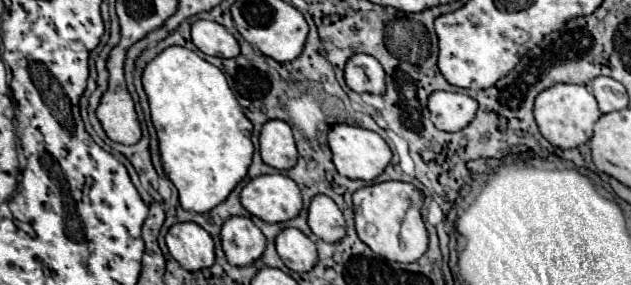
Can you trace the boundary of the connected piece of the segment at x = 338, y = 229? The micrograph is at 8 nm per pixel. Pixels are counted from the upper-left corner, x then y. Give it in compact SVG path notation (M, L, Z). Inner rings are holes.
M325 195L313 197L311 207L309 207L307 223L309 223L311 231L327 243L337 243L345 237L343 213L335 205L335 201L325 197Z

